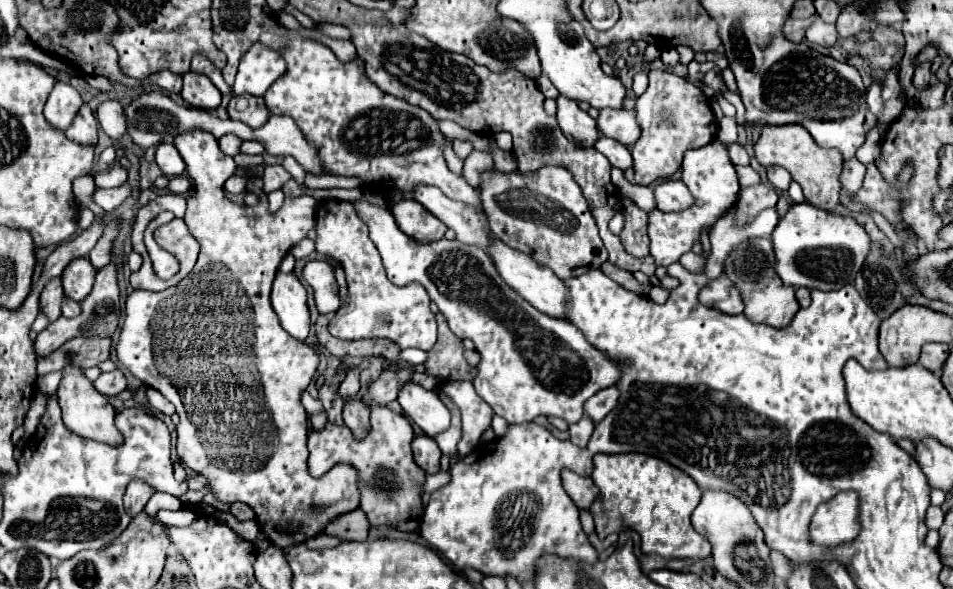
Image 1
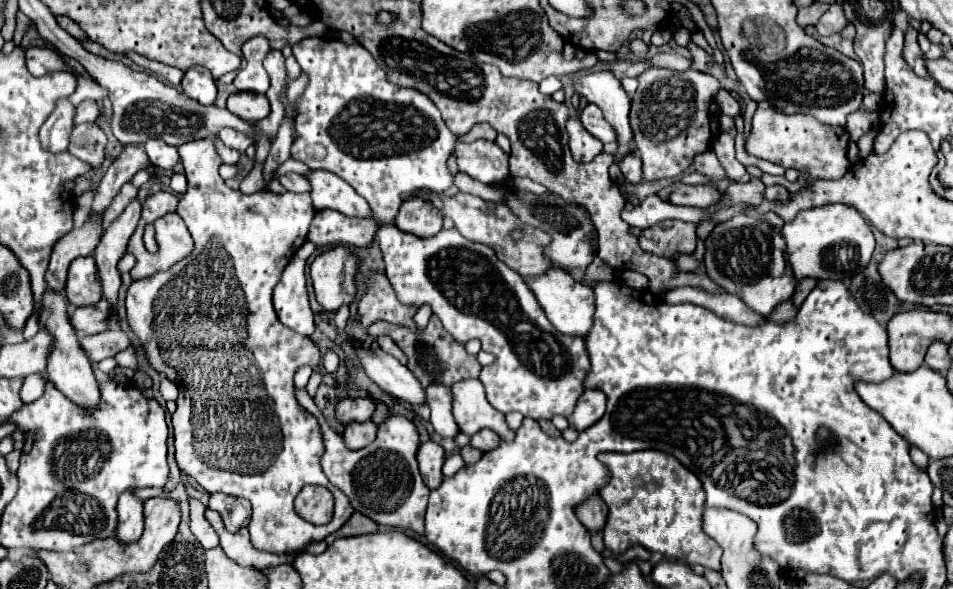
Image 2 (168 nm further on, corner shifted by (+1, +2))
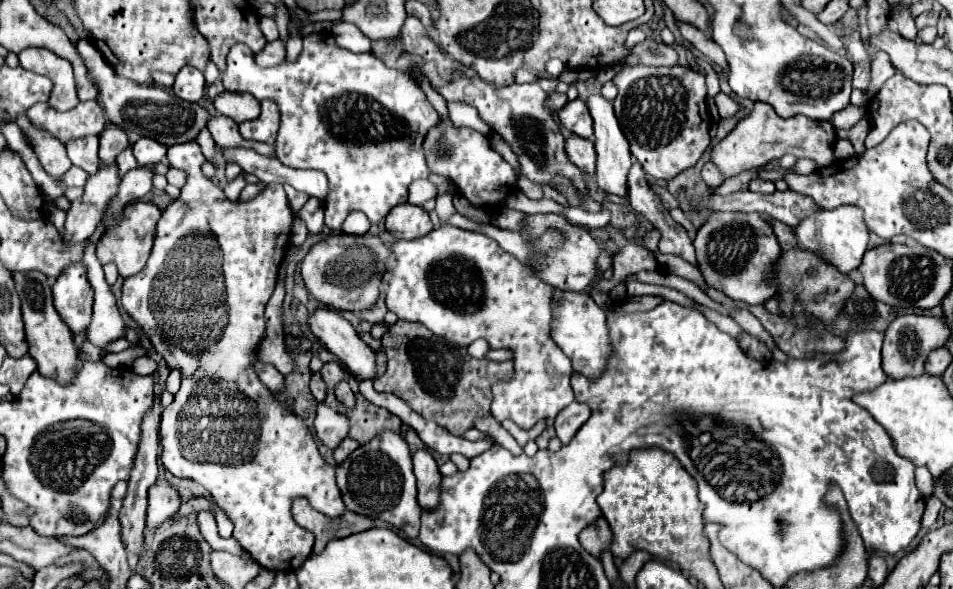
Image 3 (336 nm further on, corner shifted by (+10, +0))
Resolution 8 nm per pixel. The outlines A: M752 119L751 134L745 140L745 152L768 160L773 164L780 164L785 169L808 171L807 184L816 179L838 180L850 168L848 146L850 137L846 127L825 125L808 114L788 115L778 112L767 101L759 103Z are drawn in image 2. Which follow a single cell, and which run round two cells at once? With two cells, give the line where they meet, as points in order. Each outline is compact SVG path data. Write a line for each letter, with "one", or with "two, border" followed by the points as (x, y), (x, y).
A: one

